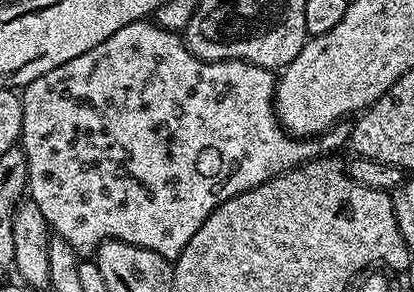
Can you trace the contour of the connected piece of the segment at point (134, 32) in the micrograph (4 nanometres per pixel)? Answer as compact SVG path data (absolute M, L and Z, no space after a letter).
M153 19L137 20L112 34L112 38L104 38L100 46L92 46L88 54L80 54L80 58L72 58L72 62L64 62L64 66L56 66L56 70L48 70L36 82L21 89L22 102L22 135L20 147L26 151L30 182L28 196L40 206L40 214L50 224L51 233L58 235L79 254L97 253L99 244L107 240L128 242L132 246L140 246L144 250L152 250L173 261L182 253L184 246L192 242L192 234L204 226L204 222L228 198L236 198L272 178L285 172L291 172L301 164L317 160L323 156L337 153L337 148L346 148L351 125L339 122L329 132L321 133L317 138L295 138L289 135L278 121L278 113L274 111L274 89L276 76L271 69L261 68L245 60L202 60L190 52L185 39L177 32L164 30Z

